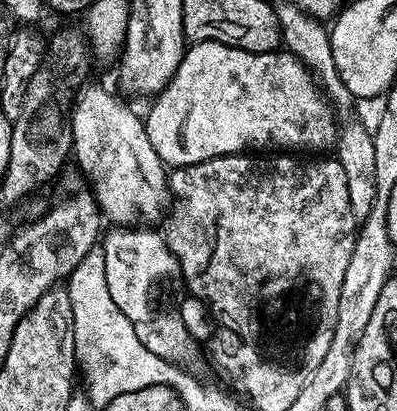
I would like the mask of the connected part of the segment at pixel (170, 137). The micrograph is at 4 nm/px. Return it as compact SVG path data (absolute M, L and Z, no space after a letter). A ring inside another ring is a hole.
M221 42L191 43L178 64L178 72L174 72L166 88L151 102L152 107L144 118L146 136L150 136L154 152L158 152L168 168L198 164L227 154L252 152L255 146L260 152L324 152L327 146L329 149L335 143L338 133L337 123L325 99L318 93L312 75L295 56L287 52L255 54Z

